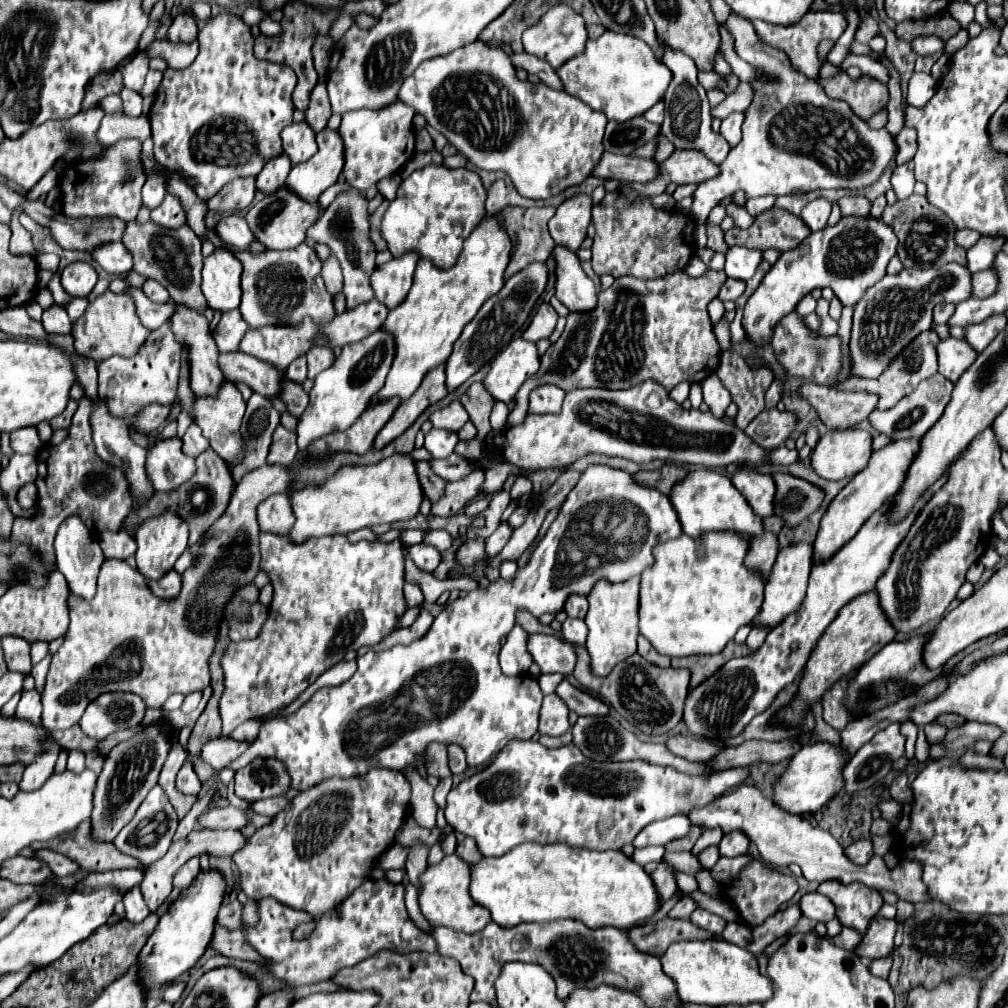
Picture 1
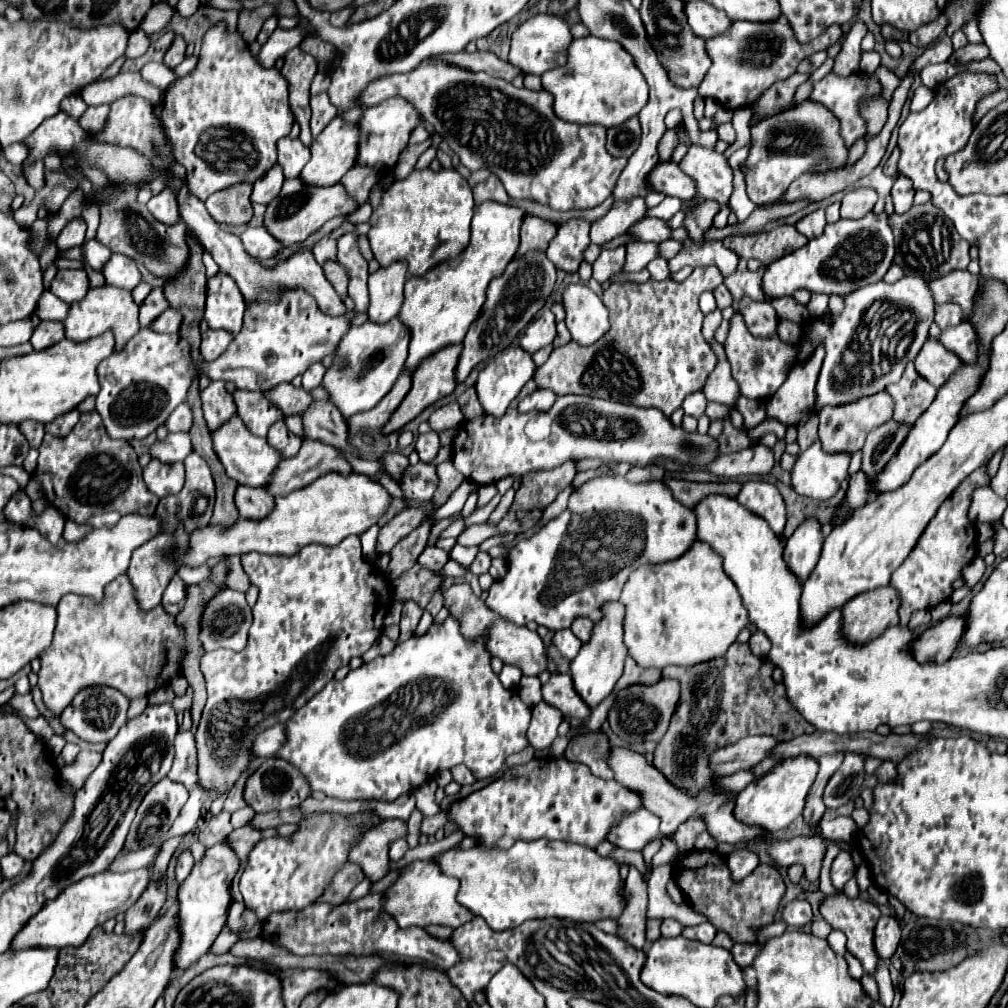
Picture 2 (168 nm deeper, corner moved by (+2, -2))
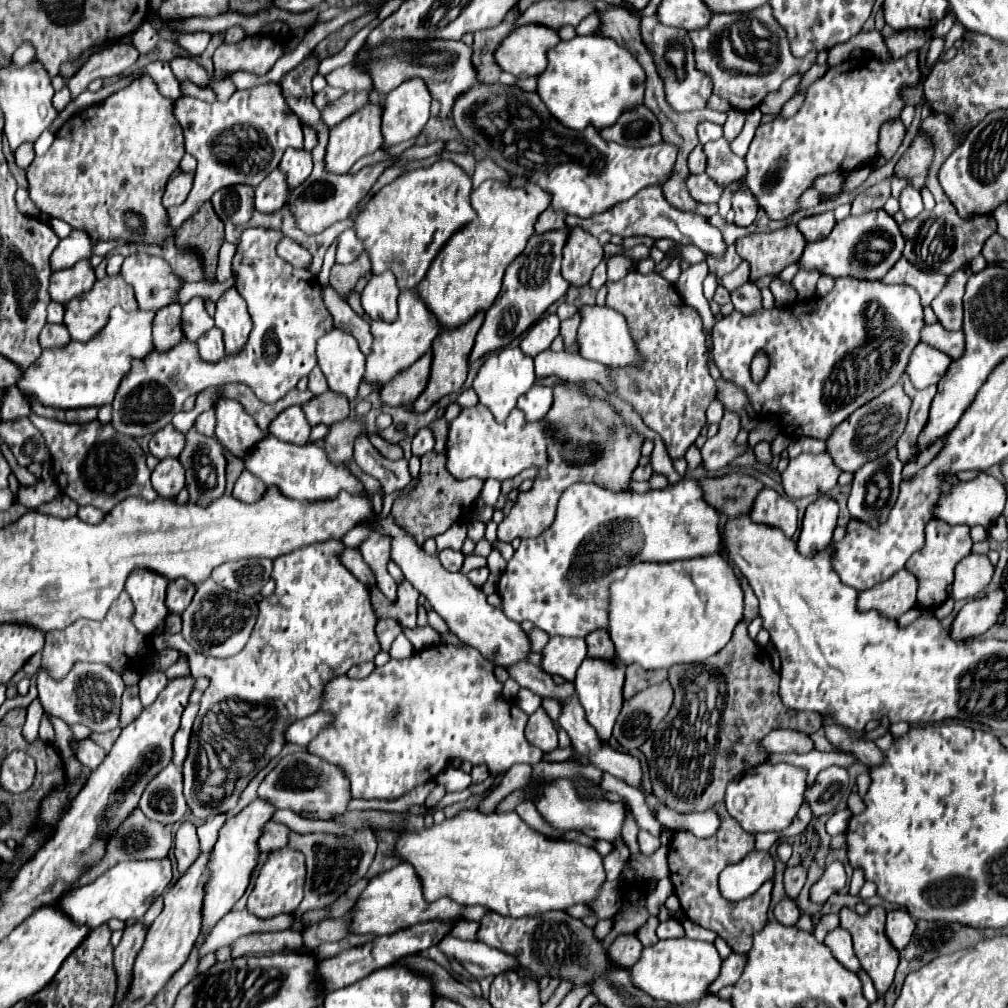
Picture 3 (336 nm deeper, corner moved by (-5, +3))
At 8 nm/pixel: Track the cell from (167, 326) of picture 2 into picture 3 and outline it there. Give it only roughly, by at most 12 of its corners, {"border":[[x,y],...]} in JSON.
{"border":[[202,298],[182,306],[182,330],[198,340],[214,320]]}

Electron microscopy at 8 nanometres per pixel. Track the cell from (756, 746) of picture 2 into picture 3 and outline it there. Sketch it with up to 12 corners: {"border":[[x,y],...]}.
{"border":[[774,730],[760,744],[768,754],[802,754],[814,748],[810,736]]}

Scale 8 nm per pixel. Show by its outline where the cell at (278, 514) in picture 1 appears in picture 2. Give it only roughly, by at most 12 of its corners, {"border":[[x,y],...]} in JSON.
{"border":[[239,485],[235,505],[241,517],[267,515],[267,489]]}

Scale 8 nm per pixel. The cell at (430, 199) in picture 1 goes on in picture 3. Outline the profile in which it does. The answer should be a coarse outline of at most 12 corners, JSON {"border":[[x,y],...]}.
{"border":[[452,160],[384,186],[356,218],[400,290],[474,220]]}

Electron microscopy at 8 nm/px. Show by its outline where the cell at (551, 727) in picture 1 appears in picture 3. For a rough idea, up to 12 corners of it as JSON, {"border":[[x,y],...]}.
{"border":[[544,708],[530,716],[526,740],[542,752],[558,748],[556,728]]}

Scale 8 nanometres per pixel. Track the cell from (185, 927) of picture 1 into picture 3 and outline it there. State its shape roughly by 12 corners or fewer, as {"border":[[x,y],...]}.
{"border":[[254,800],[226,820],[208,860],[202,934],[250,884],[256,840],[274,806]]}

